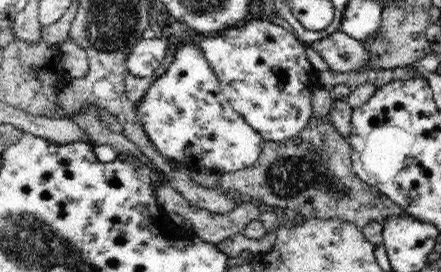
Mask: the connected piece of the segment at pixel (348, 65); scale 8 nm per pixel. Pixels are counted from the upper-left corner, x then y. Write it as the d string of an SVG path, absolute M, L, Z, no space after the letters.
M340 30L310 43L309 47L313 48L327 62L329 70L335 73L358 73L372 59L359 40Z

